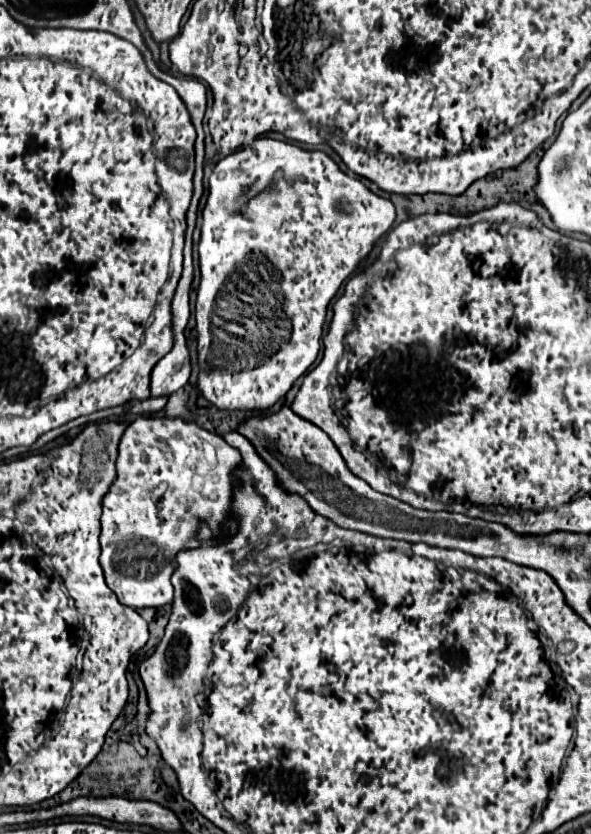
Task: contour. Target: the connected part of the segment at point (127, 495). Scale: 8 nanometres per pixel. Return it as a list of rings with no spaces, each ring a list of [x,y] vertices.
[[[141,416],[125,428],[119,444],[117,480],[103,498],[101,514],[101,568],[107,586],[117,594],[121,604],[145,608],[173,602],[173,586],[169,578],[175,570],[175,554],[183,548],[197,546],[197,520],[205,518],[213,530],[225,522],[233,490],[229,474],[239,462],[239,450],[231,448],[221,436],[185,420]]]

